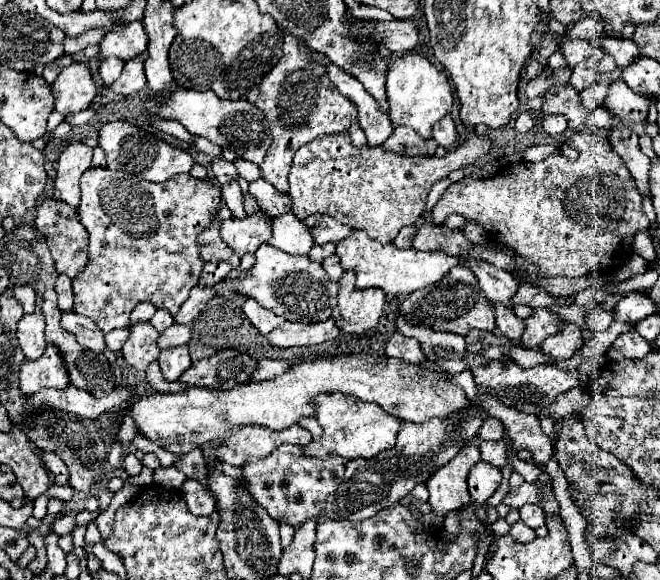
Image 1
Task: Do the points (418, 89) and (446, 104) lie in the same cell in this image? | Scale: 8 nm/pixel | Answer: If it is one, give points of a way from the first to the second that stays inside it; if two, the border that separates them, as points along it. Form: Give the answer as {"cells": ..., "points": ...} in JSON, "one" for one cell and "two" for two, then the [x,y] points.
{"cells":"one","points":[[432,100]]}

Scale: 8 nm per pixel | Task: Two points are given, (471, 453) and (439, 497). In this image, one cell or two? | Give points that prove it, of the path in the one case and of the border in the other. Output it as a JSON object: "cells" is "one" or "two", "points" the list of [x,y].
{"cells":"one","points":[[465,461]]}

